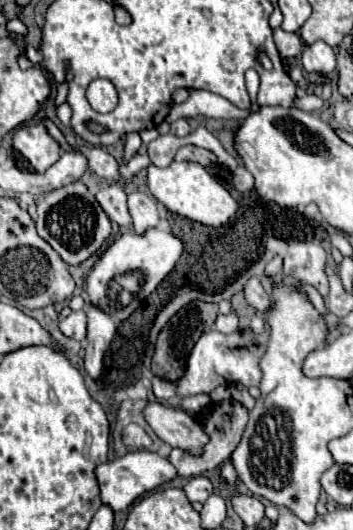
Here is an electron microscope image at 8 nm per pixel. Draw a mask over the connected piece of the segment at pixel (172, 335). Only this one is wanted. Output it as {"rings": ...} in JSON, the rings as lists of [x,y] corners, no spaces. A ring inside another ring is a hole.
{"rings":[[[191,301],[187,307],[183,307],[159,333],[157,343],[155,343],[155,355],[153,355],[153,363],[151,363],[151,371],[159,377],[165,379],[177,379],[183,375],[185,369],[185,361],[187,353],[191,351],[191,345],[195,345],[195,341],[199,339],[201,333],[205,333],[207,329],[211,329],[215,325],[219,307],[217,303],[207,303],[207,301]]]}

